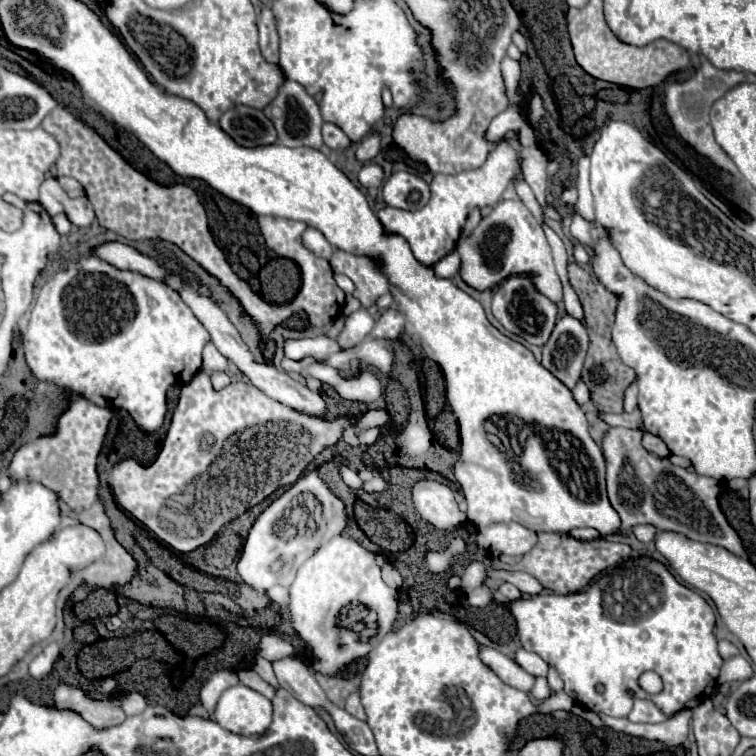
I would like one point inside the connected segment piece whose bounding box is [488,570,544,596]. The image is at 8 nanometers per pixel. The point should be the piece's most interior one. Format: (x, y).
(528, 585)

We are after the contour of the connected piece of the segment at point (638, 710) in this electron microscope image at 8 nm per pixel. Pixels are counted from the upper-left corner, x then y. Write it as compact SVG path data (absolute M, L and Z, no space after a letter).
M636 700L634 708L630 710L630 714L626 718L630 722L662 722L668 716L662 714L652 702L648 702L648 700Z

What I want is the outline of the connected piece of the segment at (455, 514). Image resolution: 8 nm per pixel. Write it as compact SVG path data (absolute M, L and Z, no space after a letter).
M422 480L414 484L412 500L414 500L416 512L438 530L452 532L466 522L466 514L460 512L452 496L452 490L444 484Z

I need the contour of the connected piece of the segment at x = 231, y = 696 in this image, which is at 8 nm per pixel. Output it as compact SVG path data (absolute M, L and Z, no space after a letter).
M236 684L222 692L214 708L214 720L234 734L262 734L272 722L272 704L256 690Z

